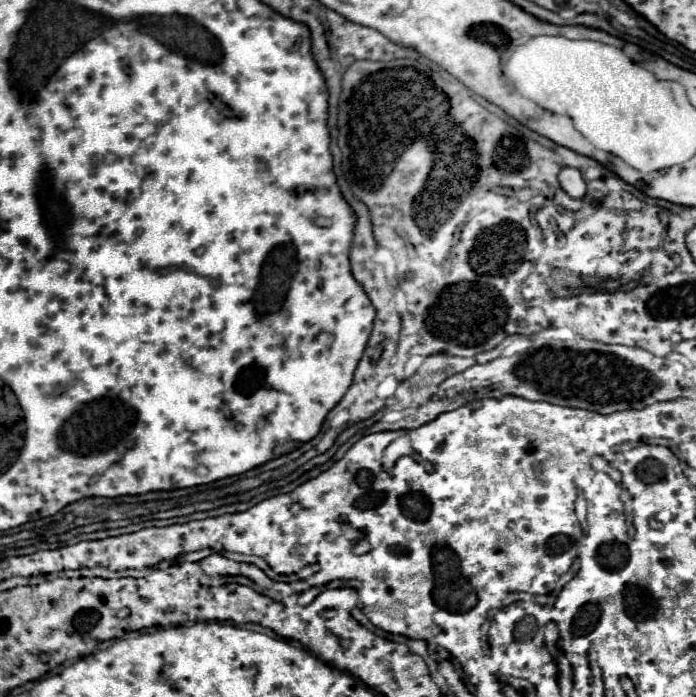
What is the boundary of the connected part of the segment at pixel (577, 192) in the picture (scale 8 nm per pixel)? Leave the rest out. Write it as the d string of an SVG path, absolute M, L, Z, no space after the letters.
M573 167L561 169L559 183L561 183L563 191L573 199L583 199L585 193L587 193L587 187L585 187L585 181L583 181L581 173L577 169L573 169Z

